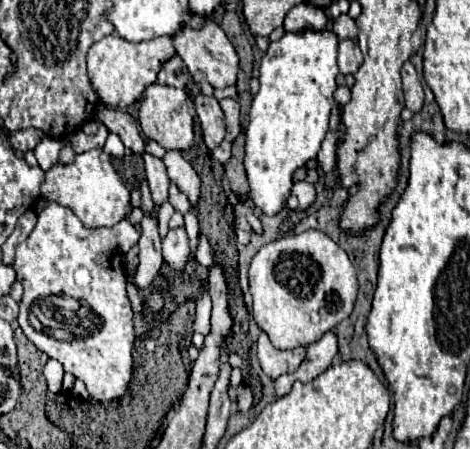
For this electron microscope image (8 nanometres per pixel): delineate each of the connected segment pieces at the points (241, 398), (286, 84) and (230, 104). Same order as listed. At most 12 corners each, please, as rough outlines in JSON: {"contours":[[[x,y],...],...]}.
{"contours":[[[246,385],[238,391],[238,409],[248,411],[252,405],[252,393]],[[286,31],[260,63],[244,167],[276,215],[328,131],[338,35]],[[222,99],[226,115],[226,141],[240,135],[240,105],[236,99]]]}

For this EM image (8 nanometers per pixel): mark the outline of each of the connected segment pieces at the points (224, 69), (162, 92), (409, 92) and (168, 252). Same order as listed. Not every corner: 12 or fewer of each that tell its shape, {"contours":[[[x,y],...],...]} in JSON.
{"contours":[[[218,23],[174,35],[198,85],[236,83],[234,45]],[[150,85],[140,127],[166,151],[194,145],[184,89]],[[410,61],[402,65],[404,105],[412,113],[422,109],[424,91]],[[186,229],[168,231],[162,255],[176,275],[188,263]]]}

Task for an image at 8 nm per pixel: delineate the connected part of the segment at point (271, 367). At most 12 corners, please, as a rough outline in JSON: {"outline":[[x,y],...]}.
{"outline":[[266,333],[258,337],[262,371],[278,379],[306,357],[304,347],[276,349]]}

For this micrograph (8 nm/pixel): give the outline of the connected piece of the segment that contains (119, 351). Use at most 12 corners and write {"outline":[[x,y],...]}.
{"outline":[[48,203],[16,249],[18,323],[92,399],[124,397],[128,219]]}

